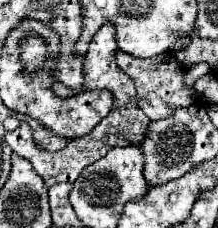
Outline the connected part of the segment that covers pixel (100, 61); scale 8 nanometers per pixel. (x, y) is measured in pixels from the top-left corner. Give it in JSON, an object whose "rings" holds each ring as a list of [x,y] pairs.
{"rings":[[[105,23],[103,29],[99,29],[89,43],[85,55],[85,75],[87,75],[87,89],[109,89],[113,93],[111,113],[91,133],[73,139],[65,149],[61,149],[59,159],[29,159],[33,169],[41,175],[47,187],[61,181],[75,181],[81,175],[83,167],[95,163],[95,159],[103,157],[111,147],[139,145],[139,133],[143,133],[143,129],[149,125],[149,117],[137,105],[137,91],[131,77],[127,77],[127,73],[123,73],[115,61],[115,51],[117,51],[115,25]]]}

